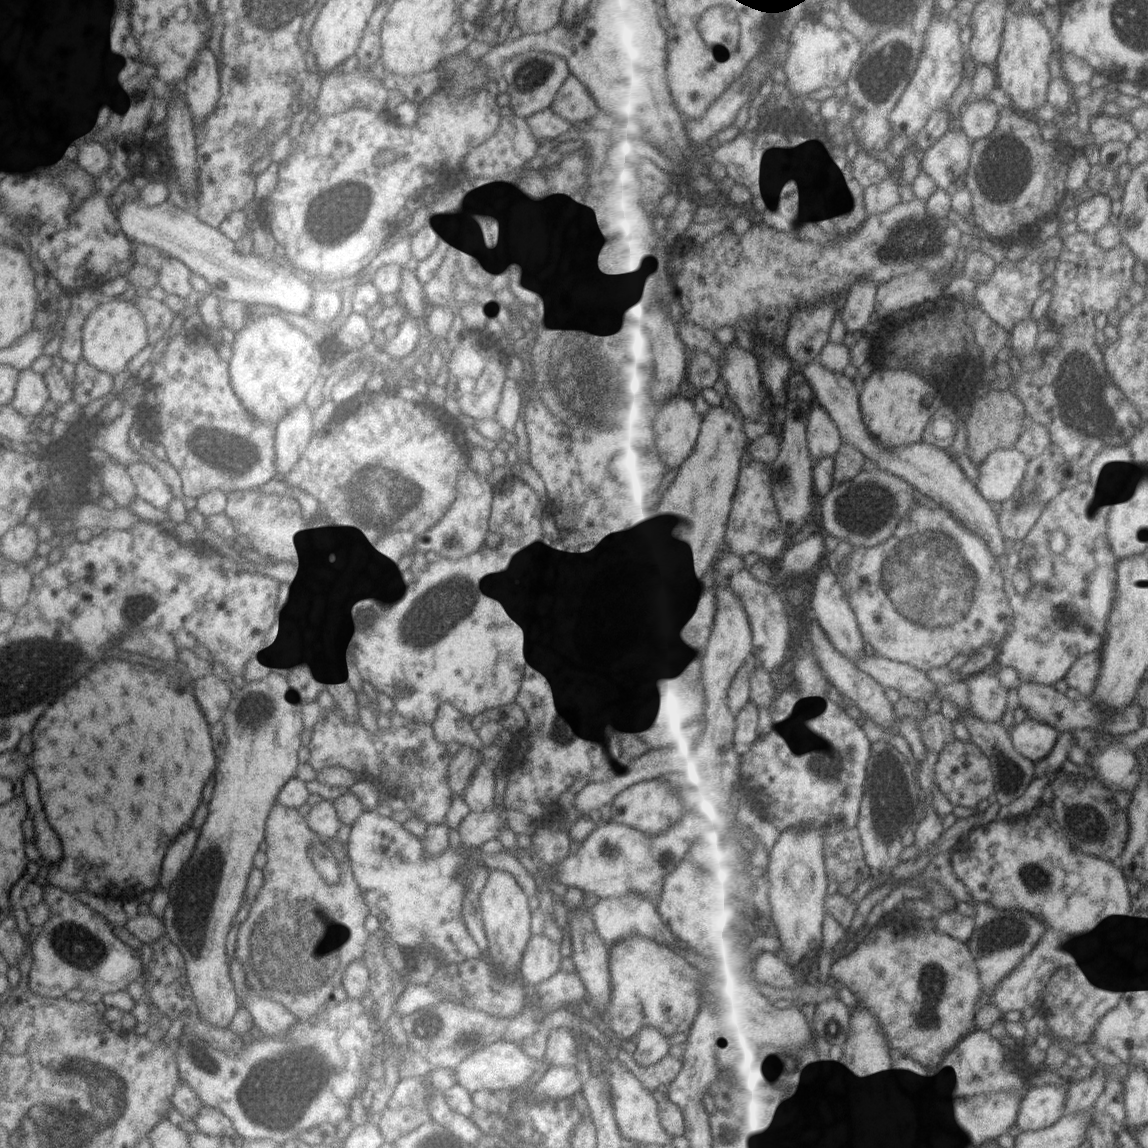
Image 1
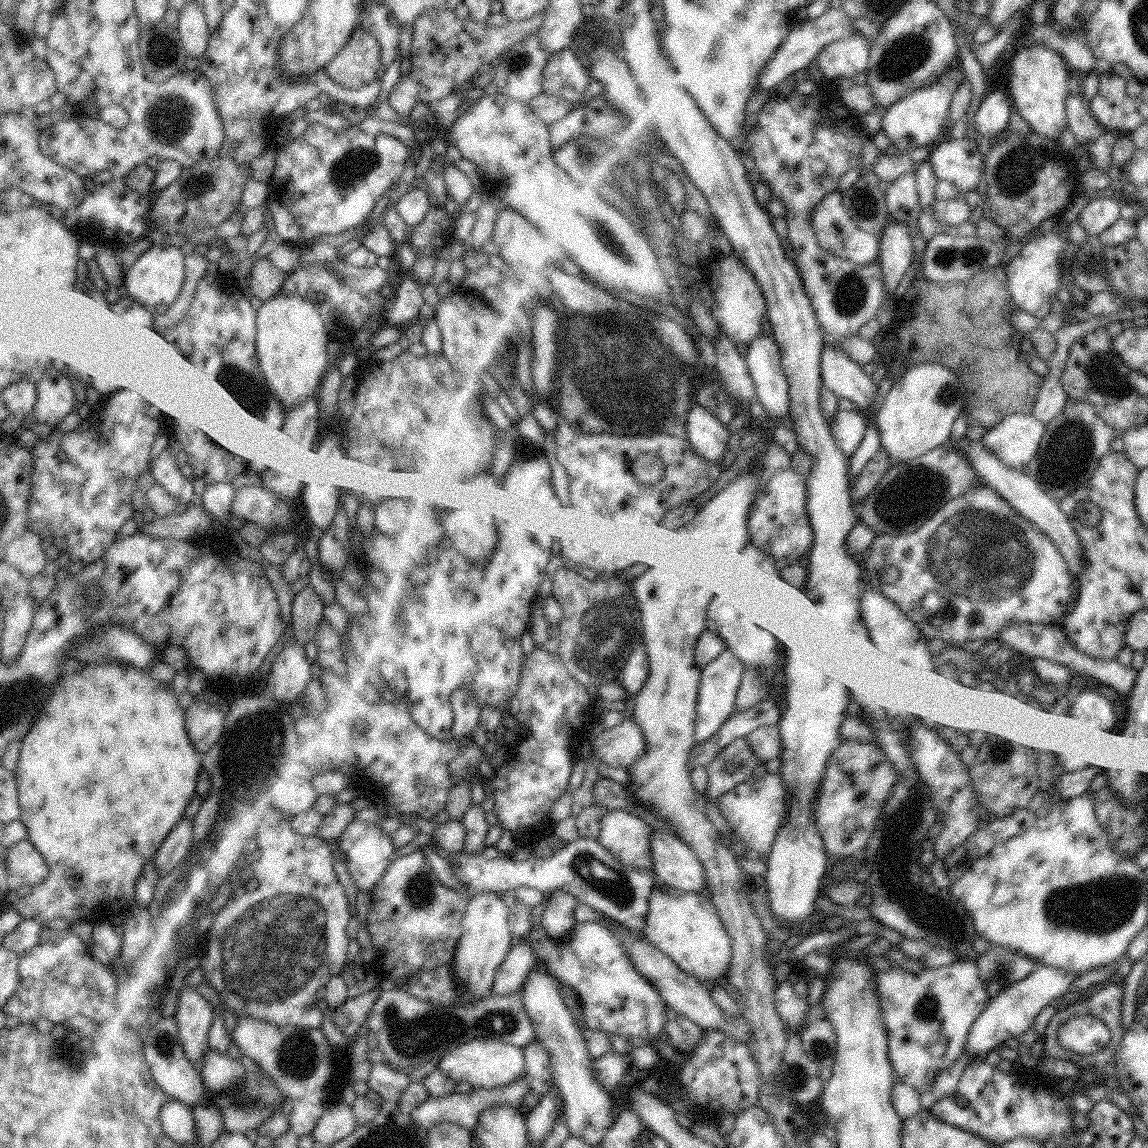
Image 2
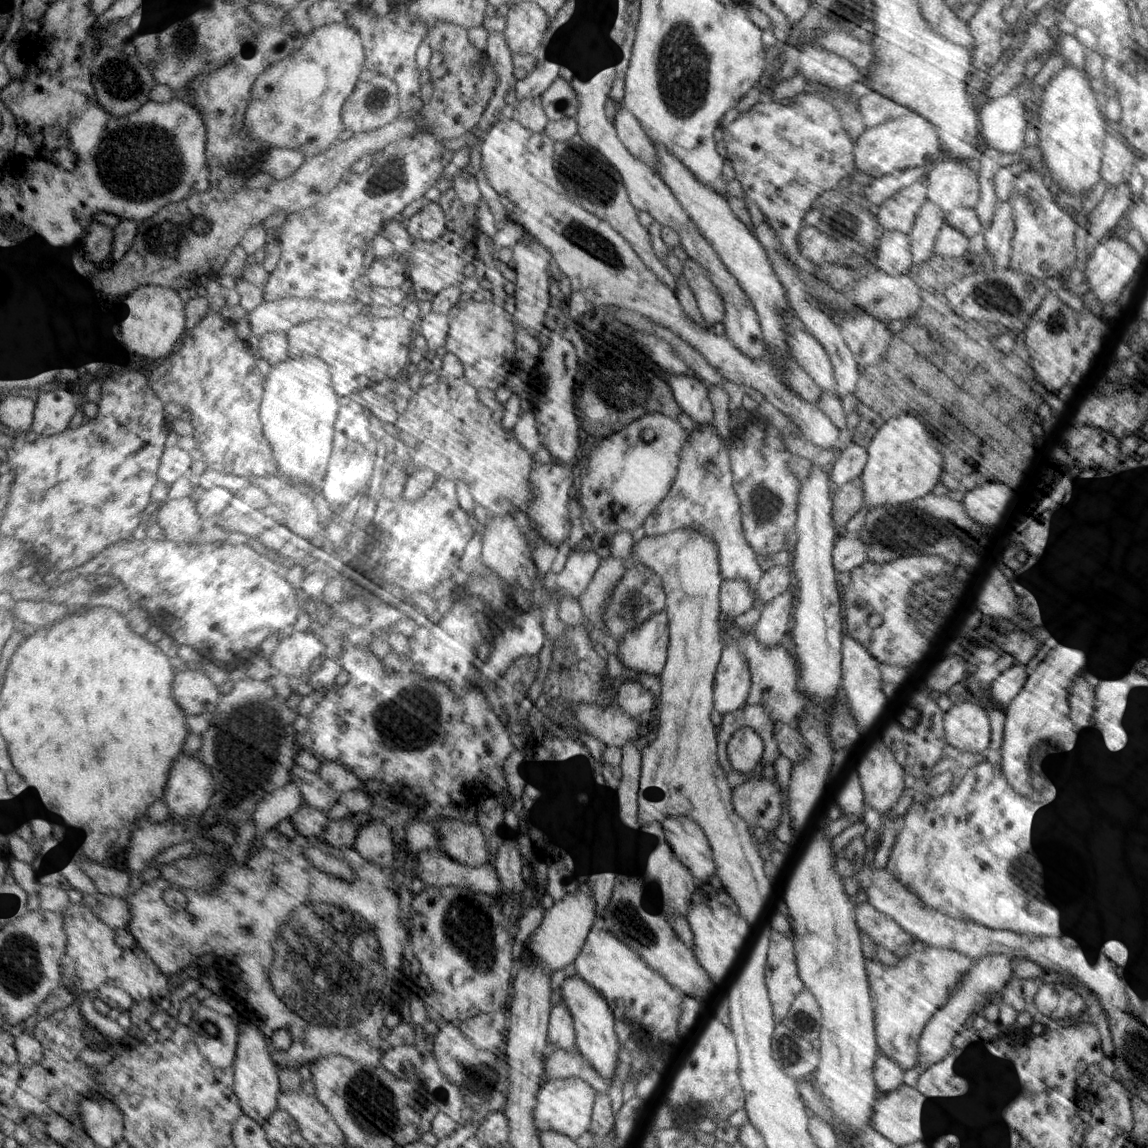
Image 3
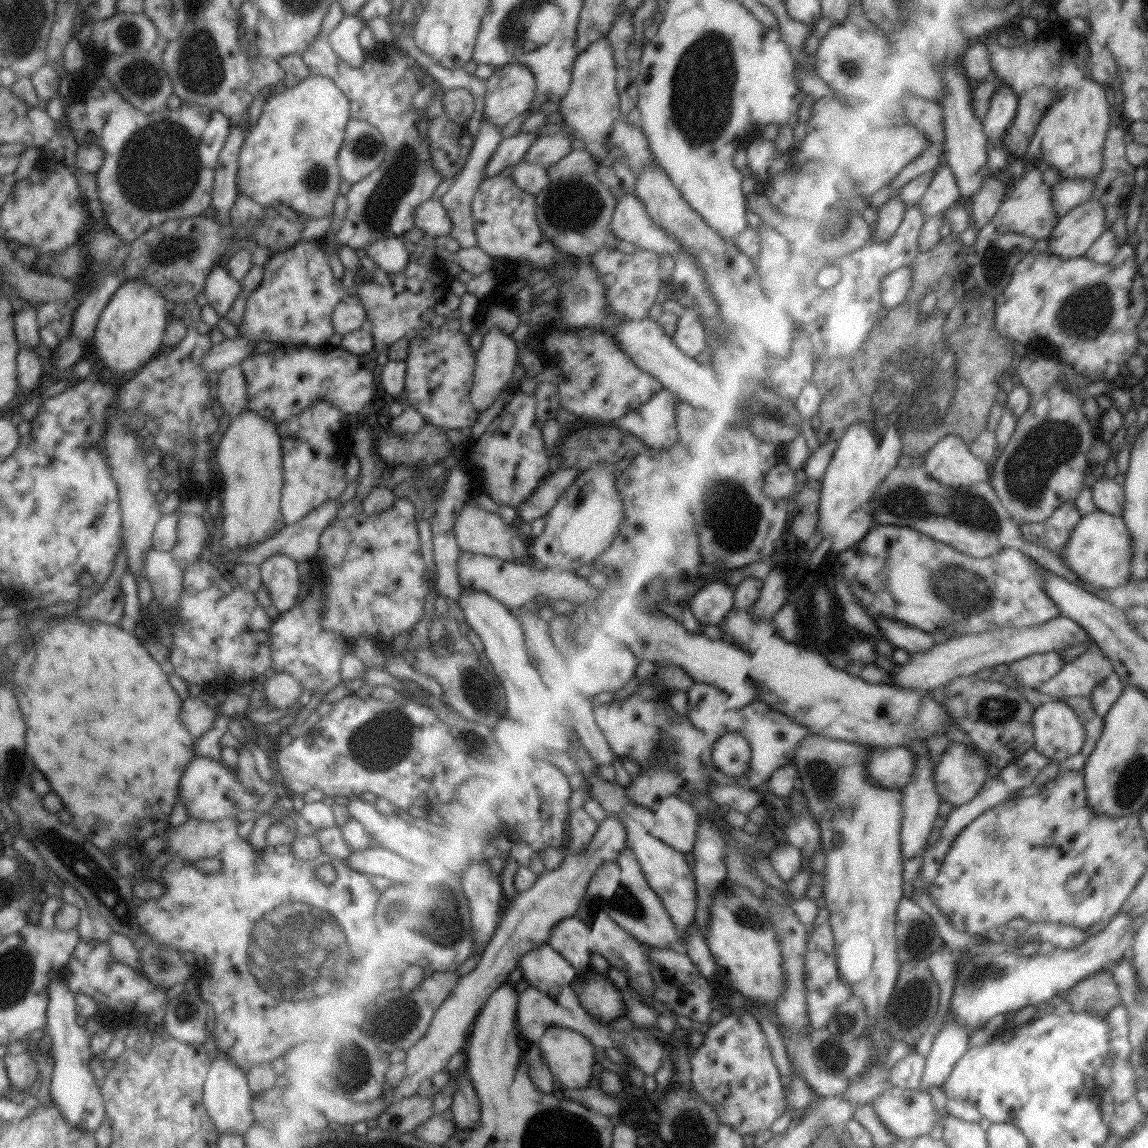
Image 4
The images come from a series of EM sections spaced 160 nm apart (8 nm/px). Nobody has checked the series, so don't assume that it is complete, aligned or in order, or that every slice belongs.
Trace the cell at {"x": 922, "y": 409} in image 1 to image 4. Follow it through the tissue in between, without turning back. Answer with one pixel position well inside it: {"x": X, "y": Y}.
{"x": 858, "y": 473}

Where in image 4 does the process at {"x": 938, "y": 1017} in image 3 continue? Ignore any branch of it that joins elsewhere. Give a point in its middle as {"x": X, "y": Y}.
{"x": 949, "y": 1044}

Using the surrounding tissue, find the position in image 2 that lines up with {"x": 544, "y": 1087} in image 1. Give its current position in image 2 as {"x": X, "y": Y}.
{"x": 515, "y": 1078}

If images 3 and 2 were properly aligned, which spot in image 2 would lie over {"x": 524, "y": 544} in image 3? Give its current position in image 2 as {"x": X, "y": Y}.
{"x": 501, "y": 563}

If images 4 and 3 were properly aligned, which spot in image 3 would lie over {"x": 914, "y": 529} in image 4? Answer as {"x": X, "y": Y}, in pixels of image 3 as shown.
{"x": 928, "y": 561}

